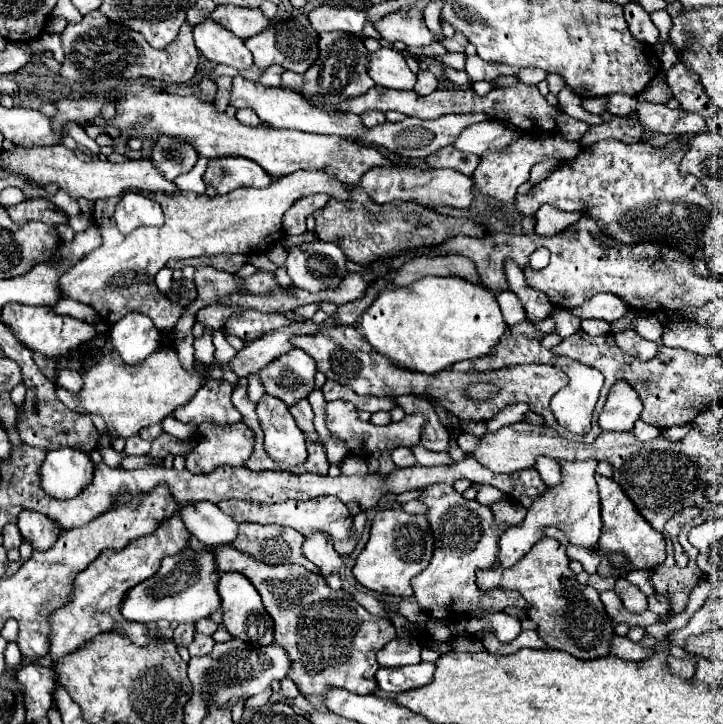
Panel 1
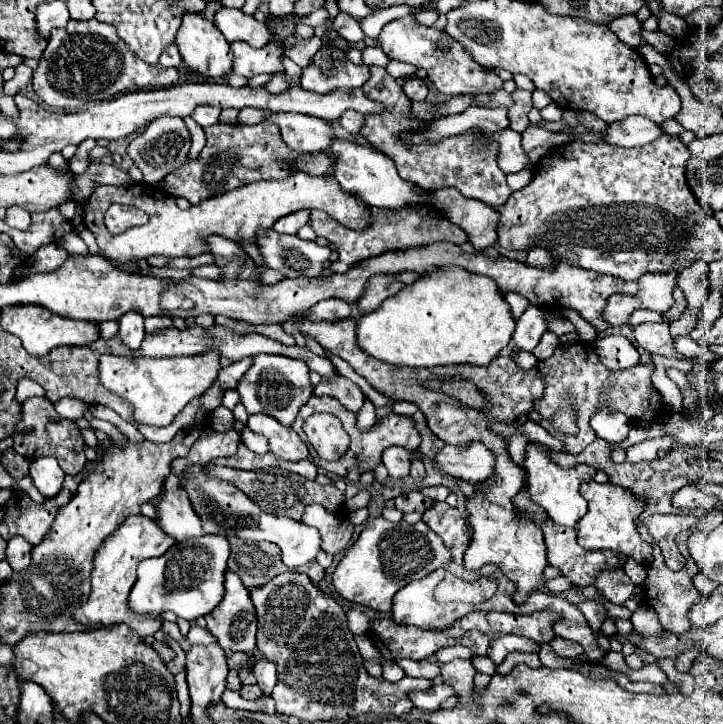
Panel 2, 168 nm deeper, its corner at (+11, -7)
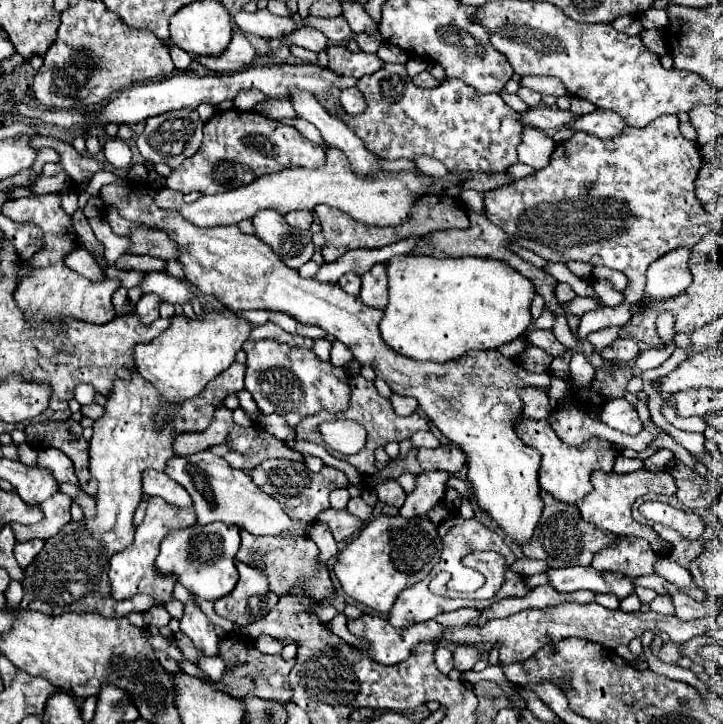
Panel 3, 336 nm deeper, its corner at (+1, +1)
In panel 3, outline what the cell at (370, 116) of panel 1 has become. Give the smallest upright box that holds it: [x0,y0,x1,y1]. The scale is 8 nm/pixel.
[341,87,365,115]

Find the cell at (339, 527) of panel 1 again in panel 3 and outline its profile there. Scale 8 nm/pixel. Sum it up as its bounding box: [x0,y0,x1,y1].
[319,509,363,541]

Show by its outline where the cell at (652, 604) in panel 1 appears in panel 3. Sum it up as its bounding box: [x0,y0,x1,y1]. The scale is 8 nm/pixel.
[547,567,635,599]

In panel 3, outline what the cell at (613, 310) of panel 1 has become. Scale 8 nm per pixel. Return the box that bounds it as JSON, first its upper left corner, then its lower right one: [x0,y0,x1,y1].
[645,247,691,299]

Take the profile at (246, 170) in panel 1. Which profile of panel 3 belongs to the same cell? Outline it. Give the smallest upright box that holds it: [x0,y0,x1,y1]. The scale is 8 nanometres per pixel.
[167,109,325,195]

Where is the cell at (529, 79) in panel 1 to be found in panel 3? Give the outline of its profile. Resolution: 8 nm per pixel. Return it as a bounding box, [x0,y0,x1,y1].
[517,87,541,107]

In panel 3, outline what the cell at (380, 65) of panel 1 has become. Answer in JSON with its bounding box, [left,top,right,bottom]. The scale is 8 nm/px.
[337,63,523,173]

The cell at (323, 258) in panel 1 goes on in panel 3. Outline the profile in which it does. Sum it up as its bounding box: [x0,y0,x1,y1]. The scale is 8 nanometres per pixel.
[251,209,315,269]

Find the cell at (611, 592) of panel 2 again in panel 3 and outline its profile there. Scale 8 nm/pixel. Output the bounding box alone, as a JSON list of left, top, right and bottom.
[591,537,655,579]

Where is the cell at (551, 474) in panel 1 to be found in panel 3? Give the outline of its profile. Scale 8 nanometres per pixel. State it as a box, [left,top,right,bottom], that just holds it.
[519,389,551,419]

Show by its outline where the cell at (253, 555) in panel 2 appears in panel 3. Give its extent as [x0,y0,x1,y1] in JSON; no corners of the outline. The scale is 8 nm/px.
[237,531,335,603]

